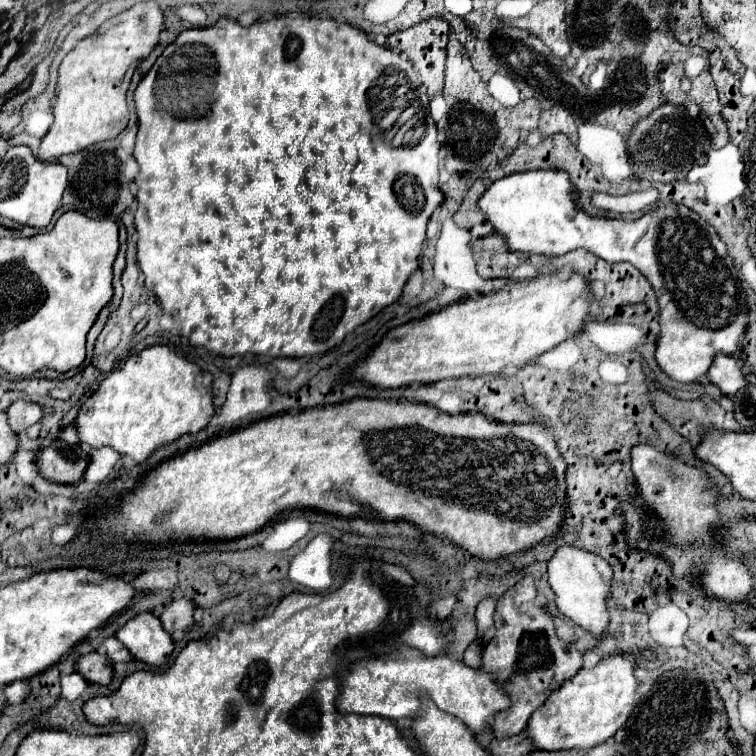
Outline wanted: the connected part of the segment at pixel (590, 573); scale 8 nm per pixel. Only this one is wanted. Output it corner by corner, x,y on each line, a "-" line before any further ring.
558,548
556,556
548,562
548,582
556,594
556,606
558,612
570,618
574,624
578,624
582,630
590,632
594,638
604,640
608,636
608,598
612,594
612,568
610,564
592,554
592,552
580,552
578,548

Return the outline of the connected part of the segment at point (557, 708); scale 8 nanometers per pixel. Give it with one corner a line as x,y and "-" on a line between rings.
614,654
590,670
578,670
578,674
572,680
564,680
528,720
528,740
536,750
554,752
570,748
590,750
608,742
624,726
636,706
638,680
634,678
634,668
636,660
632,654

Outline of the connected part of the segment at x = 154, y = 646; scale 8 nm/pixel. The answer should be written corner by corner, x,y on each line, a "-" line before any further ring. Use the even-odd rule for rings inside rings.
142,612
116,632
116,638
132,652
136,660
148,666
162,666
174,652
172,636
152,612

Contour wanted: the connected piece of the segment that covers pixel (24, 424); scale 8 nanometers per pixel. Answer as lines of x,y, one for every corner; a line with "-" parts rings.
16,400
8,410
8,422
12,424
12,428
16,430
26,430
28,426
40,422
44,418
44,410
40,404
34,402
26,402
26,400

